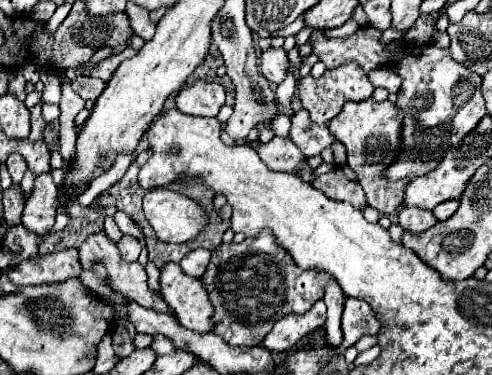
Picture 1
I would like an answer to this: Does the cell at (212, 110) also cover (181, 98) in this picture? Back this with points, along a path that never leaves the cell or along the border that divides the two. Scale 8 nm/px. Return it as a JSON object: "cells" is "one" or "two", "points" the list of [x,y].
{"cells":"one","points":[[210,111]]}

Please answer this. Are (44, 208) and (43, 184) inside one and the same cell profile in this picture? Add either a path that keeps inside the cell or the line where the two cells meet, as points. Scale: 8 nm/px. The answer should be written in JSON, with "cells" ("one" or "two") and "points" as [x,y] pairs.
{"cells":"one","points":[[48,195]]}

